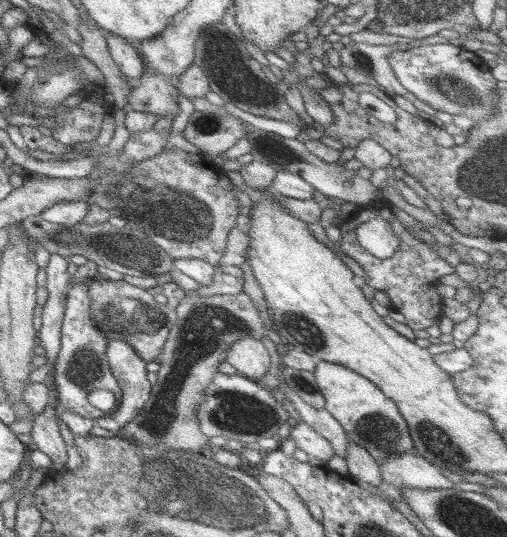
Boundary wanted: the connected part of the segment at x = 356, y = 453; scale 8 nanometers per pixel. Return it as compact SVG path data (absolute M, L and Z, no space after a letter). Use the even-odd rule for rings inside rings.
M348 441L344 460L349 478L365 481L368 485L375 487L381 483L378 463L366 449L363 449L363 446Z

